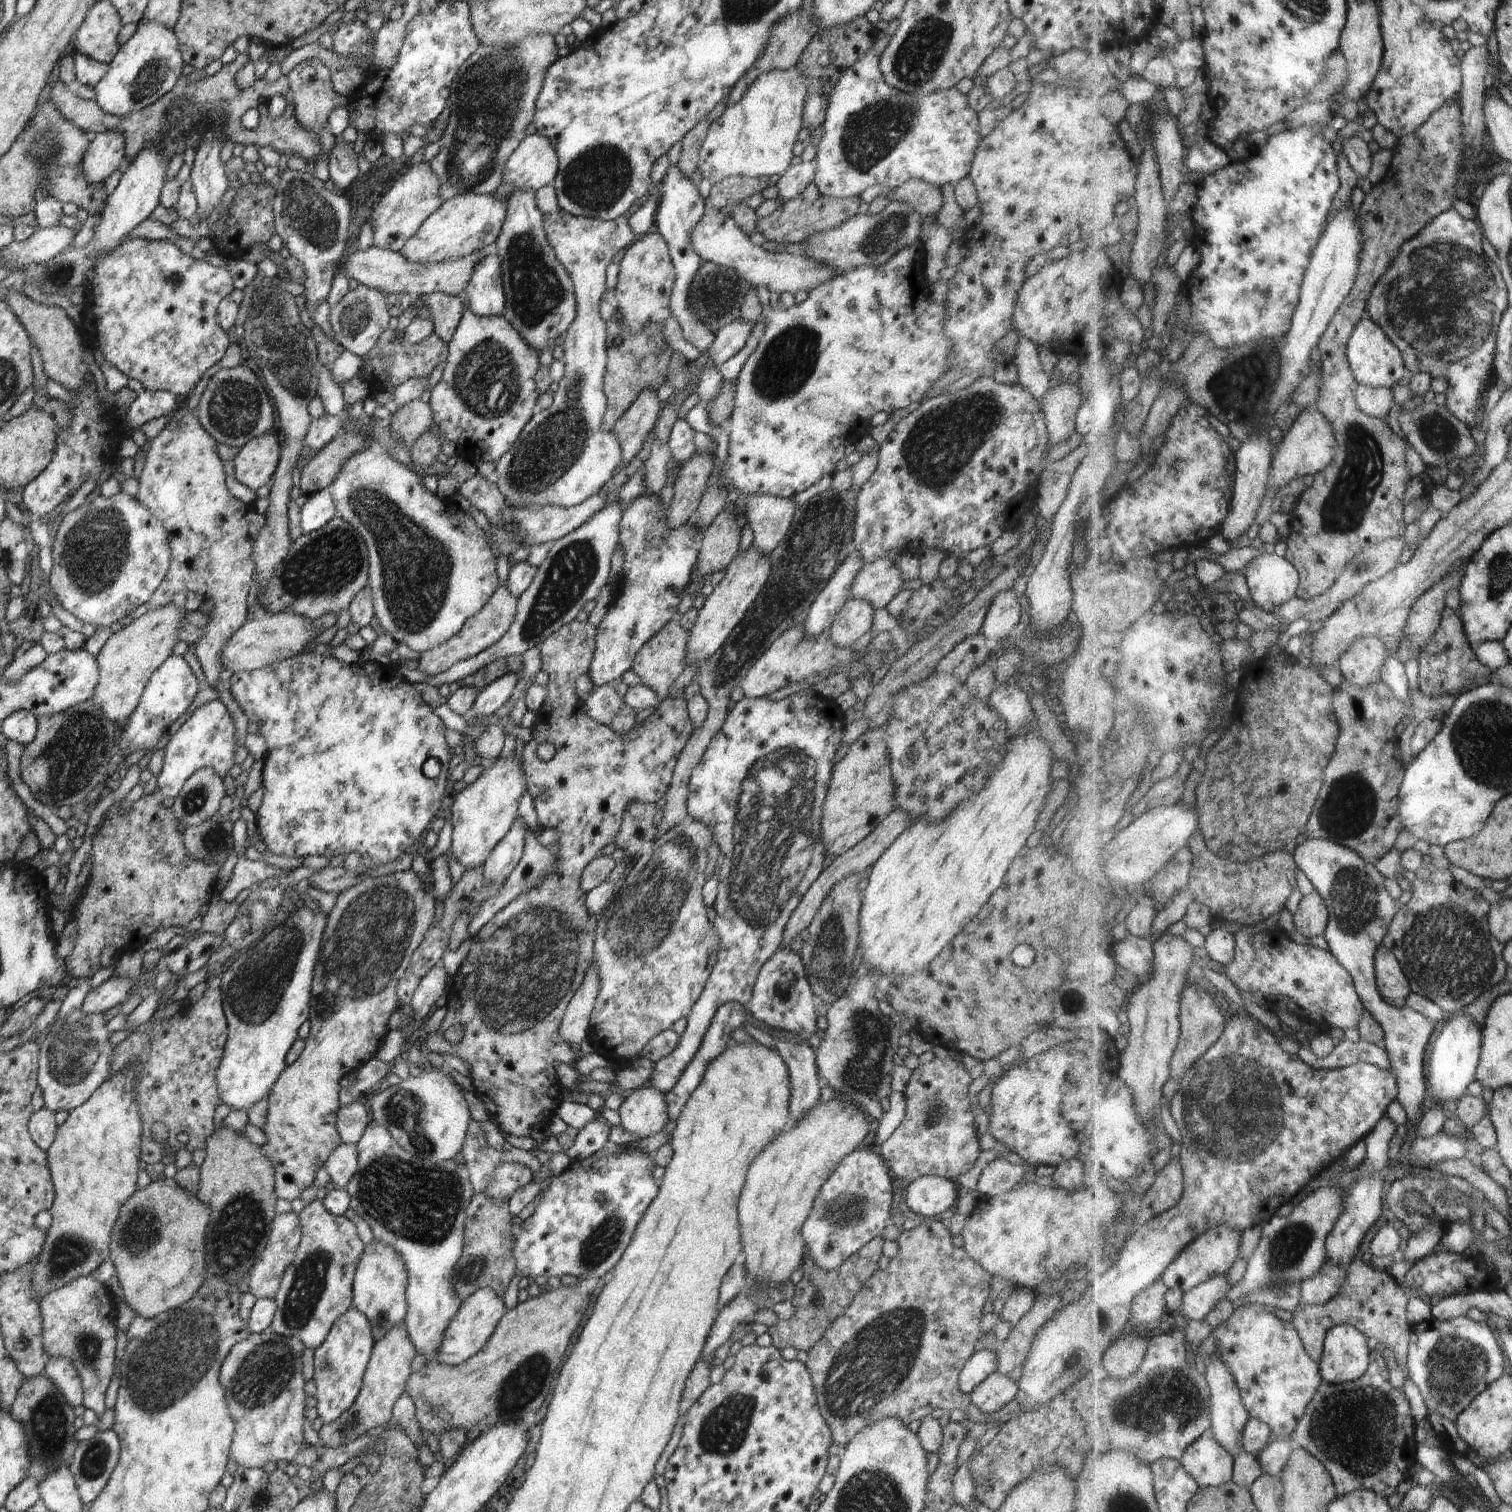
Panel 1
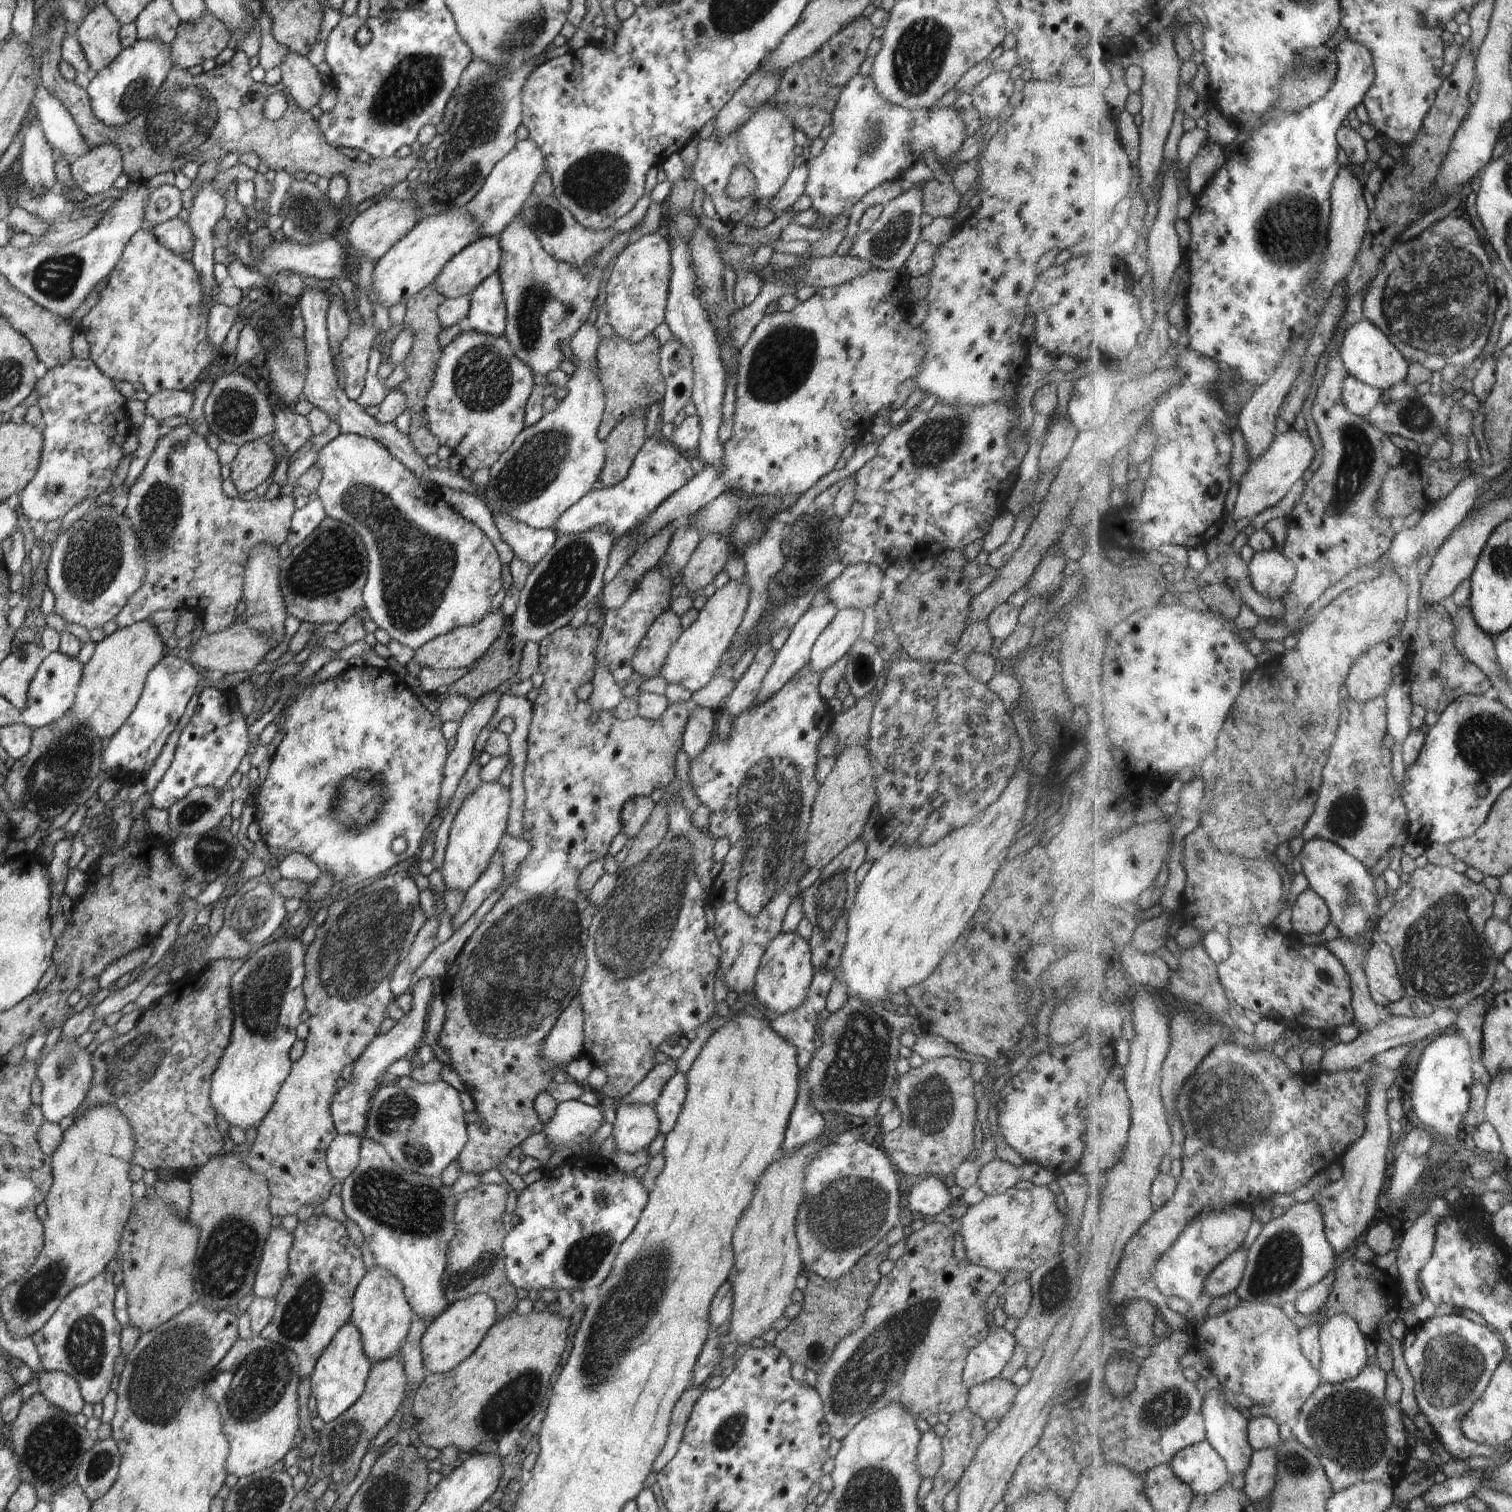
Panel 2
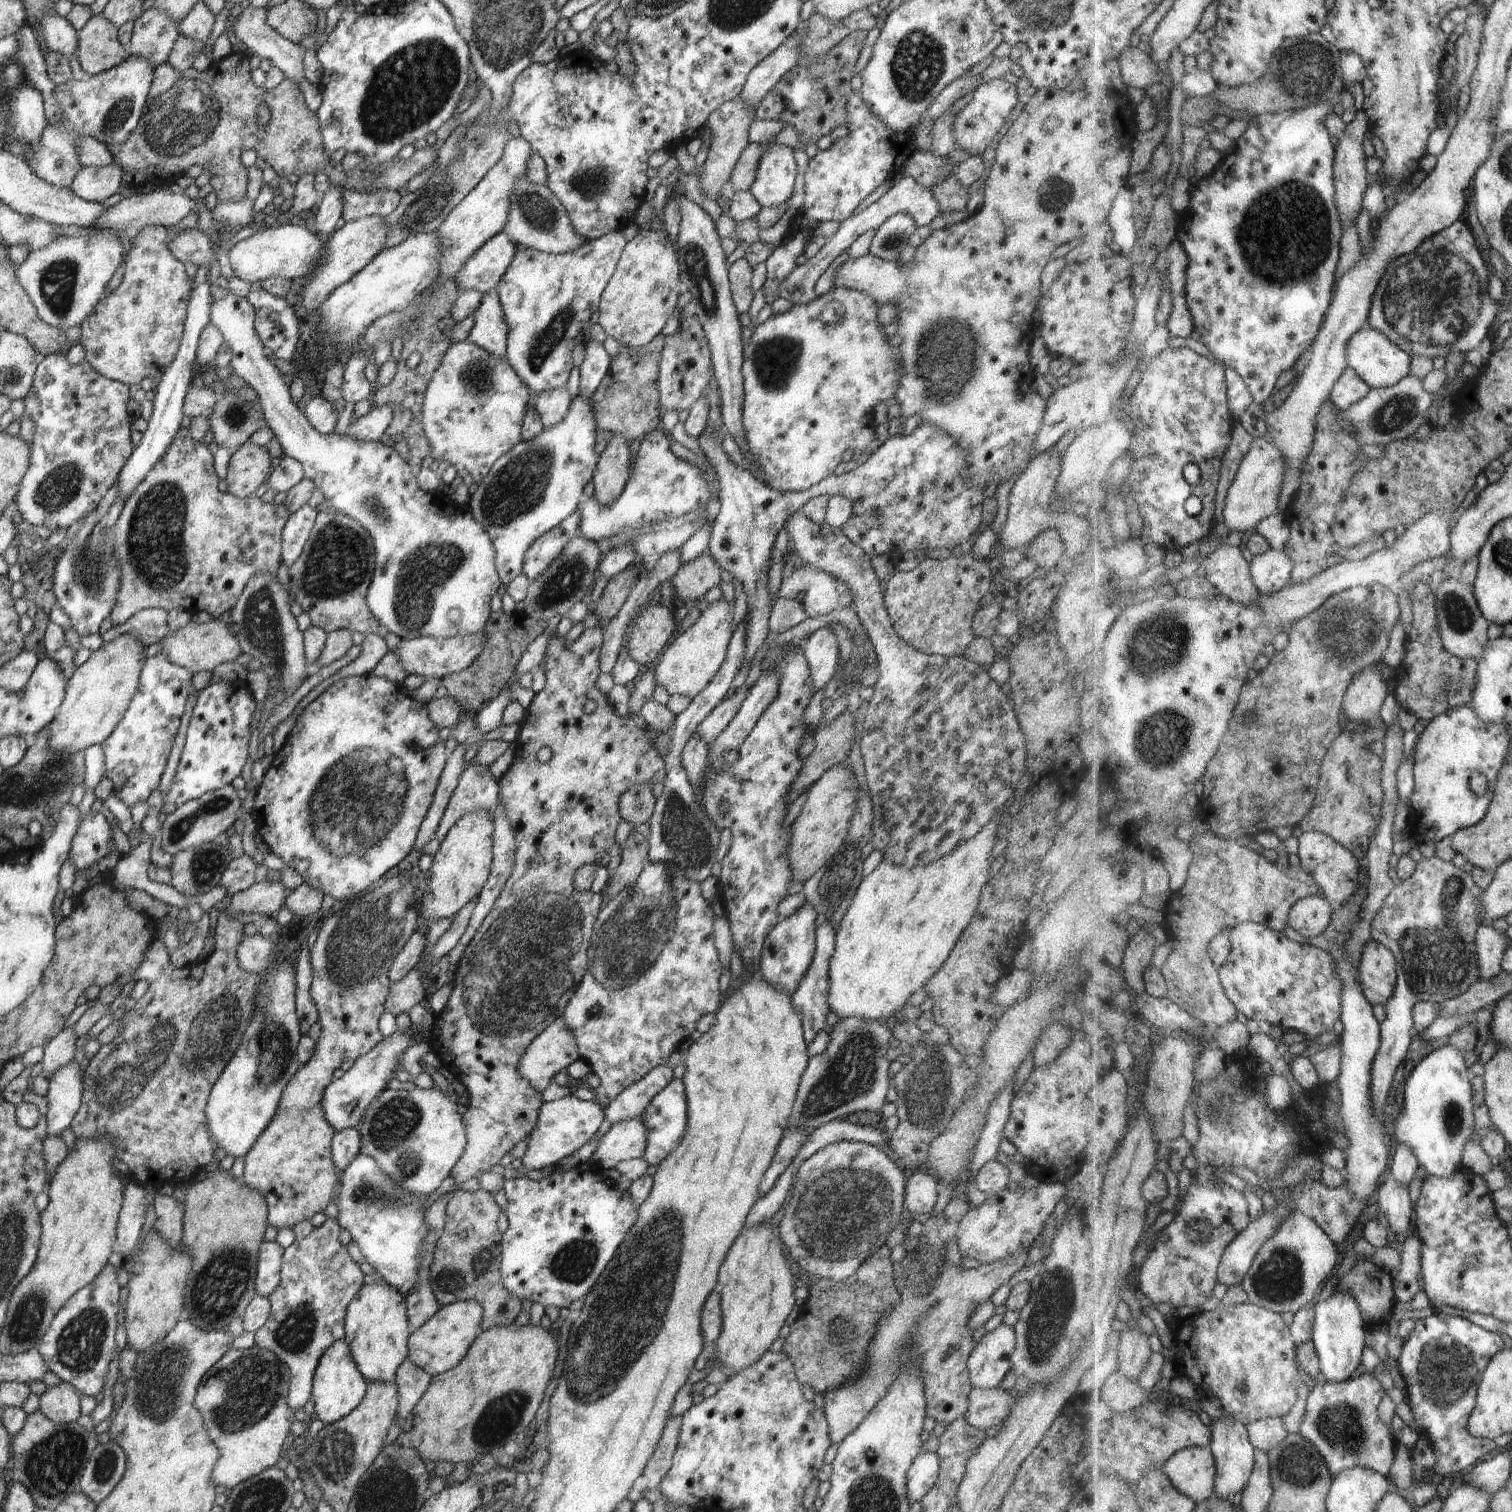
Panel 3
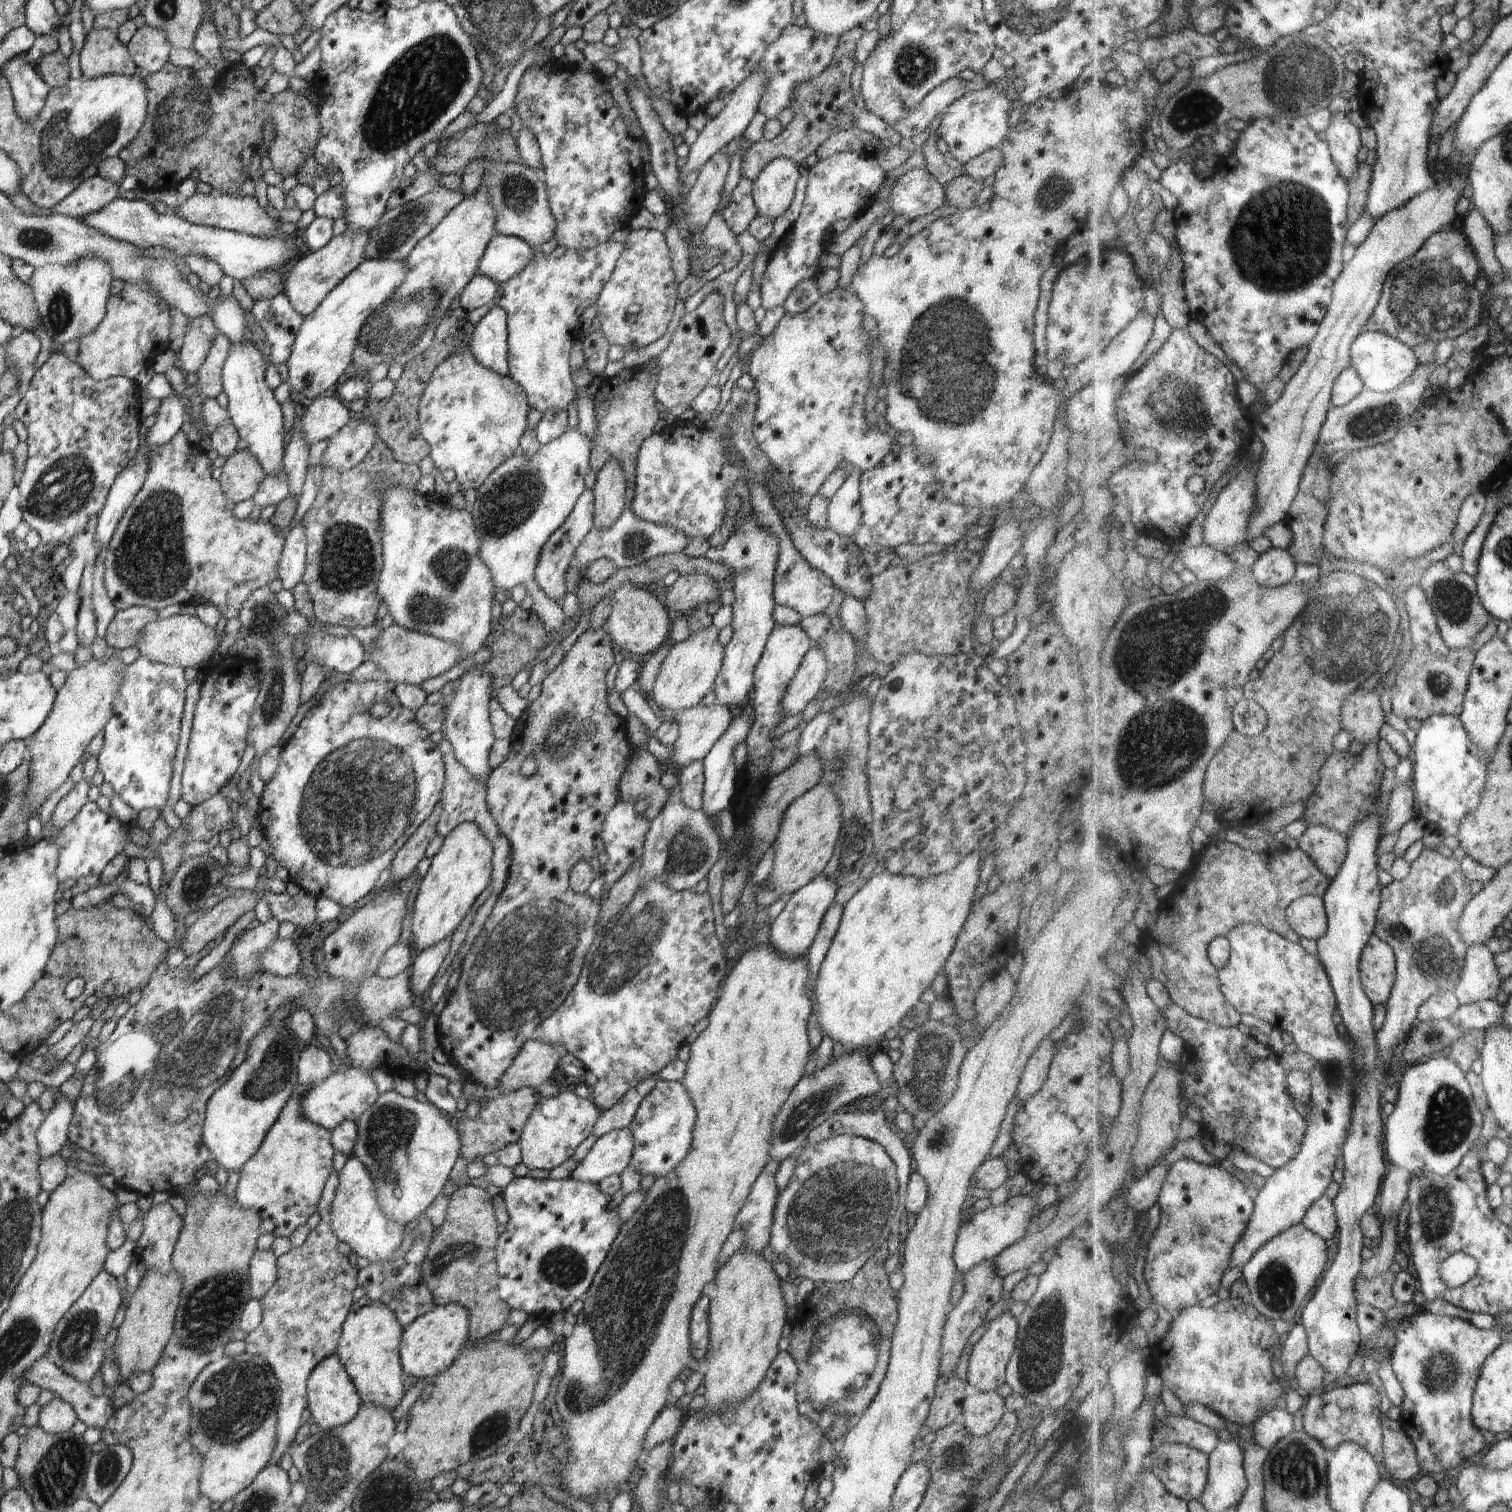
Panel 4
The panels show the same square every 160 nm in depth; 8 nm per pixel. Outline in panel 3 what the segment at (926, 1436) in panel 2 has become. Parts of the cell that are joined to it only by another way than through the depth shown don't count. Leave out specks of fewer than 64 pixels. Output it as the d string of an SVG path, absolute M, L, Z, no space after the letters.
M921 1450L907 1472L906 1486L911 1506L924 1498L939 1477L939 1456L936 1451Z

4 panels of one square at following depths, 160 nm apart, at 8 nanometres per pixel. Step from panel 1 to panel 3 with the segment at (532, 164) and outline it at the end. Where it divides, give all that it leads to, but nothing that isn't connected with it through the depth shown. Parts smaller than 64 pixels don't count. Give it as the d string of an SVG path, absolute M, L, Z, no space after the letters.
M510 136L504 152L497 163L486 173L486 176L474 187L474 190L452 210L437 228L441 240L442 258L441 274L438 279L454 278L461 266L493 236L502 233L507 221L511 194L515 189L517 179L527 173L527 164L531 153L534 152L531 144L521 136Z

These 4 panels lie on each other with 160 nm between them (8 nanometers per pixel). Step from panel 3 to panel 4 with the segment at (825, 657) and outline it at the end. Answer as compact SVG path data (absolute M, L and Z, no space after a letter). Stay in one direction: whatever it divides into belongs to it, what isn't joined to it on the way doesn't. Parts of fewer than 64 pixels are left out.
M814 643L804 655L794 678L788 685L781 707L783 718L803 712L806 705L816 698L823 688L827 675L827 660L821 648Z

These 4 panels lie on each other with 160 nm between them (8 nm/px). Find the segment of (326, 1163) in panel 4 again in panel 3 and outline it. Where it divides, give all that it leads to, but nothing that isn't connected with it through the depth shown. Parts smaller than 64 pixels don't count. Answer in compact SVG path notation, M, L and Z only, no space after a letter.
M396 876L389 878L382 886L373 888L371 892L366 891L365 894L360 894L356 896L350 902L350 905L346 911L334 912L332 916L326 917L322 920L319 928L319 935L316 939L316 942L311 949L311 968L312 968L312 981L310 985L310 996L316 1004L316 1010L318 1011L317 1022L320 1023L321 1032L320 1037L315 1040L316 1046L314 1049L314 1054L312 1058L308 1059L308 1062L299 1065L296 1074L292 1076L290 1082L284 1087L284 1090L281 1094L281 1099L279 1100L279 1106L277 1108L275 1117L268 1123L268 1126L262 1131L262 1134L256 1139L256 1142L252 1145L252 1148L245 1154L245 1169L243 1172L244 1183L253 1189L259 1190L266 1199L267 1202L267 1219L270 1226L274 1228L292 1228L298 1222L302 1220L310 1220L314 1214L318 1212L324 1212L328 1203L332 1201L332 1197L336 1194L336 1186L338 1182L336 1181L337 1170L335 1164L331 1159L331 1140L335 1133L335 1128L332 1128L332 1125L326 1120L324 1111L322 1110L322 1097L324 1094L324 1089L330 1084L334 1079L334 1074L340 1072L340 1065L346 1058L348 1060L356 1060L359 1056L362 1056L364 1053L367 1053L369 1050L372 1050L376 1043L379 1043L384 1037L378 1029L378 1021L380 1020L380 1015L385 1012L384 1003L386 1002L389 986L391 985L391 980L389 979L388 973L392 968L394 961L400 951L404 948L404 945L410 940L412 933L416 930L416 920L418 920L418 915L421 914L421 906L418 899L414 896L414 891L416 886L413 880L409 880L406 877Z

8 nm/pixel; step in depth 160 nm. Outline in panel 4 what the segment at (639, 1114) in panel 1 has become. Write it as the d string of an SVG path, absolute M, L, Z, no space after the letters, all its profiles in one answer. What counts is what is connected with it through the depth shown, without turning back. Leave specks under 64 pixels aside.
M613 1130L602 1135L581 1160L571 1177L582 1182L598 1184L610 1175L618 1175L630 1164L635 1149L631 1130Z

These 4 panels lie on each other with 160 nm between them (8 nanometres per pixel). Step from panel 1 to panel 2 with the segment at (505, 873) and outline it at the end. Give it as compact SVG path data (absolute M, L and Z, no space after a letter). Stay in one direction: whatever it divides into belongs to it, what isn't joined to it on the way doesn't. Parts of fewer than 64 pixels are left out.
M496 849L490 859L490 864L482 876L467 890L459 912L451 921L454 931L459 929L482 906L484 900L499 887L504 878L503 854L500 849Z

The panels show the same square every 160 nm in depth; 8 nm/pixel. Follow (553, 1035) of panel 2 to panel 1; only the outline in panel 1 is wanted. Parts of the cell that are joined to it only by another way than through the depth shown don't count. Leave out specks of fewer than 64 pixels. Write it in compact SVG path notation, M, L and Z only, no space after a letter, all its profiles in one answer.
M593 963L590 970L586 972L578 991L572 996L558 1028L558 1036L568 1046L579 1047L582 1041L587 1039L590 1016L592 1016L598 990L600 990L600 980L598 980L596 964Z

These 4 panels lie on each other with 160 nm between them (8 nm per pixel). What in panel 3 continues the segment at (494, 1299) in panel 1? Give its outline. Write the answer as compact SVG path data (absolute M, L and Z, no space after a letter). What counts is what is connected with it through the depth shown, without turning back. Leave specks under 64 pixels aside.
M456 1301L443 1305L424 1326L411 1333L408 1339L408 1358L431 1377L441 1375L465 1358L474 1339L484 1330L481 1327L483 1319L482 1305L477 1301Z

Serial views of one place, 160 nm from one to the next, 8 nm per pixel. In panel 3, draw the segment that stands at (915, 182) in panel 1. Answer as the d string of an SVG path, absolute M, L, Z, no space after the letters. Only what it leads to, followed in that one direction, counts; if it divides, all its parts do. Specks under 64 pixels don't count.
M954 174L946 177L941 183L931 188L932 196L945 214L964 213L970 198L967 187L963 187Z

